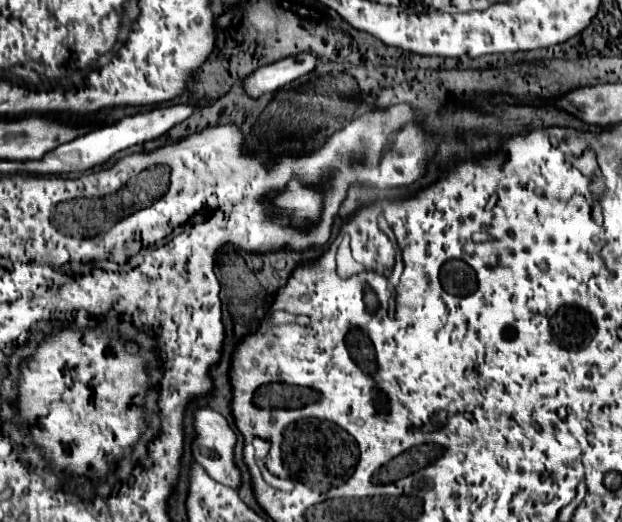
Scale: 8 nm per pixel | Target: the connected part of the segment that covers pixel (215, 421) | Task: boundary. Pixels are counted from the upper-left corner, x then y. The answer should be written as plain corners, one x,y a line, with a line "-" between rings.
198,408
196,414
196,434
198,438
192,444
192,452
196,462
220,484
230,486
232,490
240,490
242,486
242,472
234,462
234,446
236,446
236,434
232,432
230,424
226,422
226,418
210,408

